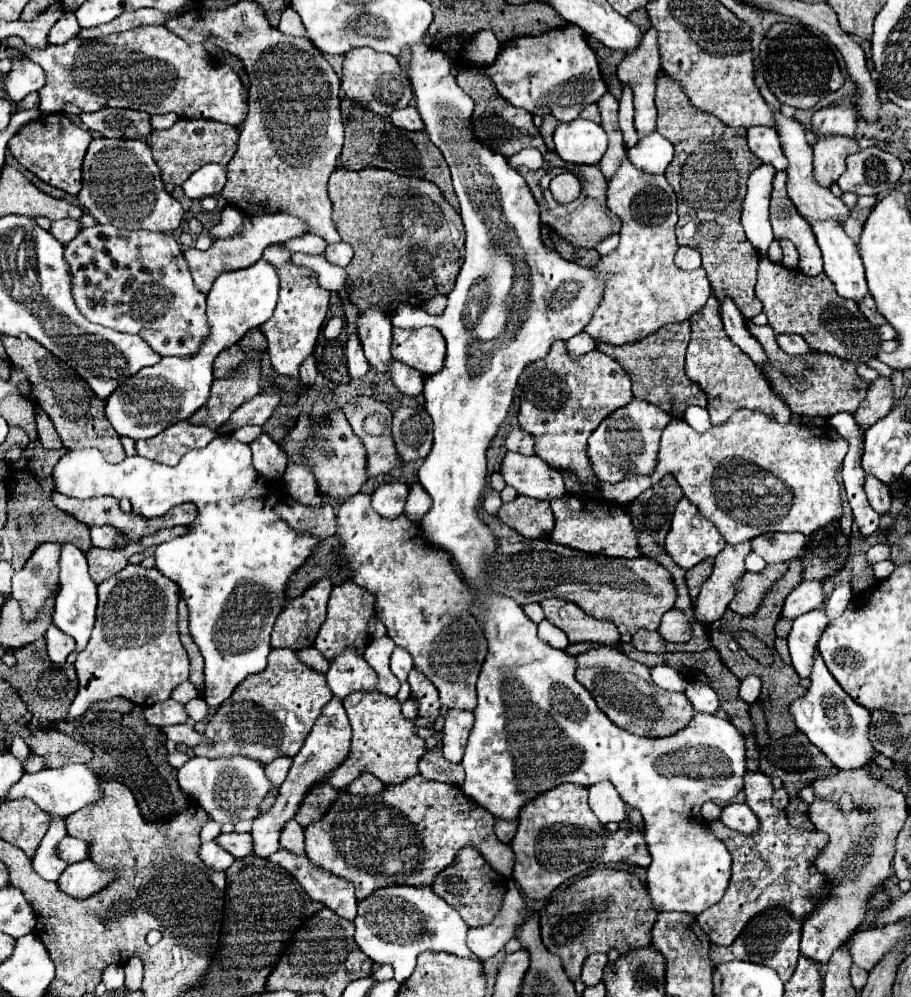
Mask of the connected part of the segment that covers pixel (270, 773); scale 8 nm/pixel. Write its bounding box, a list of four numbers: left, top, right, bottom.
[265,757,291,789]

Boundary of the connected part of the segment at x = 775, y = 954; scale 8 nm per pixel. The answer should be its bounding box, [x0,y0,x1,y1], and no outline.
[709,909,801,981]

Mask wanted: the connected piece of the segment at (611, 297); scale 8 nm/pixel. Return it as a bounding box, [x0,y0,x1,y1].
[585,157,711,345]

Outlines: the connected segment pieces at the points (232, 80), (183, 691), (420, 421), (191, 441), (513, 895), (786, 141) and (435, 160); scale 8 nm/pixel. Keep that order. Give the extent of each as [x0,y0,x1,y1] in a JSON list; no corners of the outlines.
[[5,25,247,127],[171,681,197,703],[393,407,433,463],[137,421,217,467],[467,883,525,961],[775,113,849,225],[341,101,457,209]]

